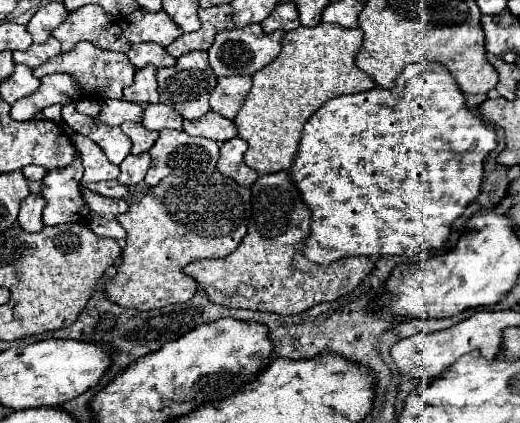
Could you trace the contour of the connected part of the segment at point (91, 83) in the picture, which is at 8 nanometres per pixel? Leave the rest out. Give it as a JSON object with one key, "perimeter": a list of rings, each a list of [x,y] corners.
{"perimeter":[[[79,42],[73,50],[63,52],[63,54],[43,62],[41,66],[37,66],[33,70],[35,78],[43,78],[43,76],[53,74],[53,72],[69,74],[89,98],[93,98],[97,102],[103,102],[107,98],[123,98],[121,90],[125,86],[131,86],[135,66],[131,66],[131,62],[129,62],[129,58],[125,54],[111,54],[107,50],[99,50],[97,46],[91,46],[89,42]]]}

